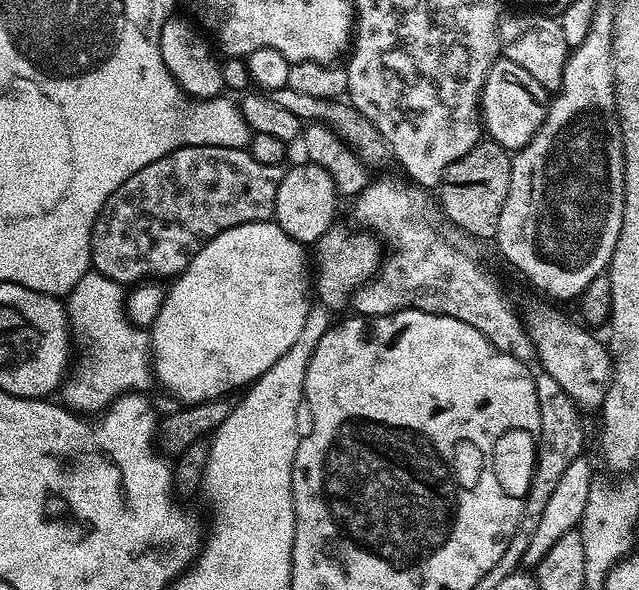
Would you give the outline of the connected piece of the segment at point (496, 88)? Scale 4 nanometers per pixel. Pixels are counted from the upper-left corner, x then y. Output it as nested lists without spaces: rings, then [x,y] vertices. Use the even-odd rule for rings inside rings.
[[[504,56],[498,57],[487,72],[487,80],[481,89],[481,120],[483,130],[492,141],[499,143],[503,149],[516,152],[539,132],[549,110],[550,95],[519,64],[511,64]]]

